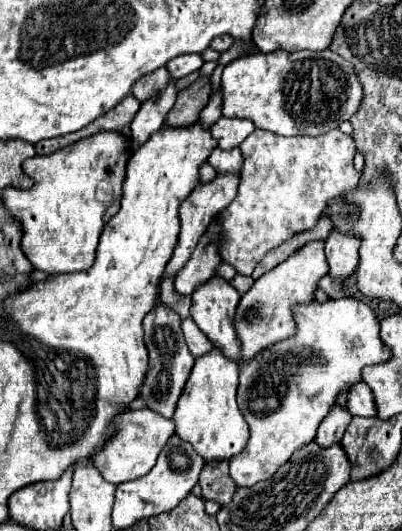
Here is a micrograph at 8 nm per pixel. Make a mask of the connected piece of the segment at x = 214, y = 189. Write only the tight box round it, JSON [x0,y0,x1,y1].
[163,175,239,277]

